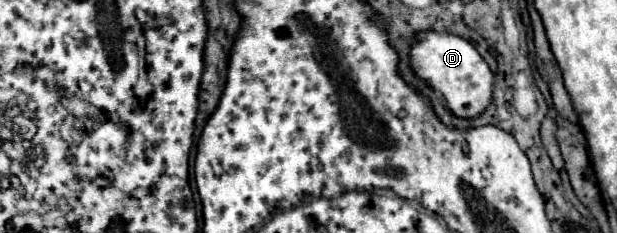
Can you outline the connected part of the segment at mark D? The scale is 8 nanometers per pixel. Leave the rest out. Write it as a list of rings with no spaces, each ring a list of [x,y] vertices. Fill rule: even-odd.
[[[423,31],[411,43],[409,63],[421,81],[445,97],[447,109],[461,119],[475,119],[493,101],[493,73],[477,49],[463,37],[453,33]]]

